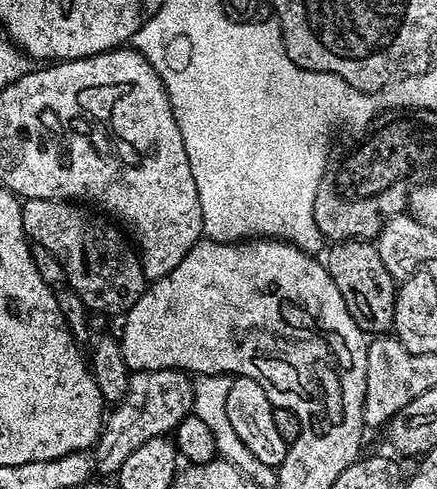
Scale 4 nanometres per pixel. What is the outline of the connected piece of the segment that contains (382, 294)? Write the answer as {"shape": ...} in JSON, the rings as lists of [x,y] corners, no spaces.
{"shape":[[[370,239],[333,242],[325,250],[324,264],[328,275],[332,275],[332,283],[336,283],[336,291],[340,291],[340,299],[344,299],[344,307],[348,307],[348,315],[352,315],[356,327],[360,327],[367,335],[389,334],[394,327],[396,278],[380,260],[377,244]]]}

